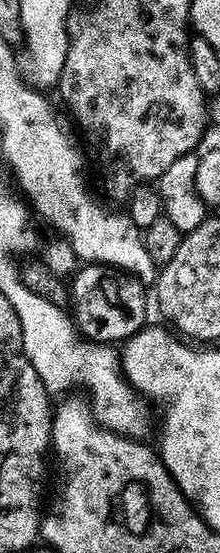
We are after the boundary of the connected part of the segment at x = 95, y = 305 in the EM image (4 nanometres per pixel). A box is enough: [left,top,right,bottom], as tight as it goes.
[68,264,148,346]

